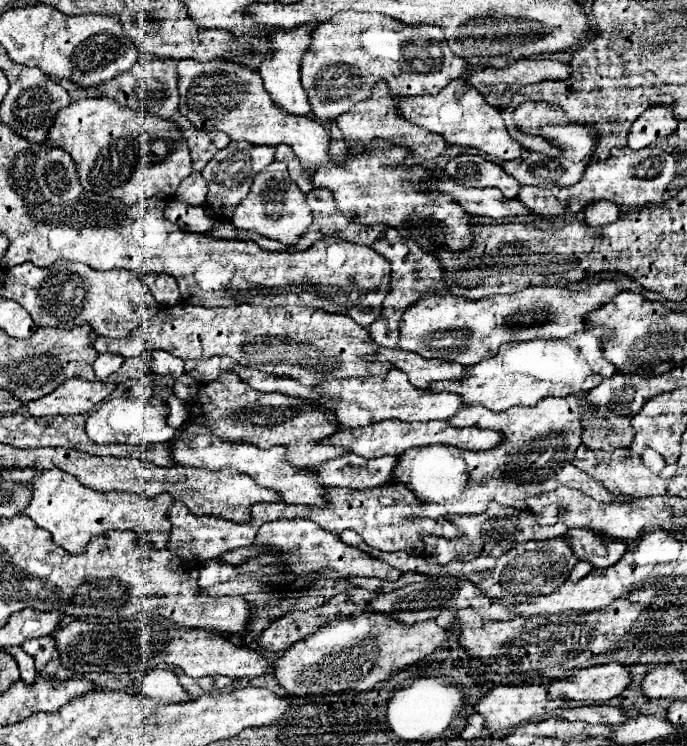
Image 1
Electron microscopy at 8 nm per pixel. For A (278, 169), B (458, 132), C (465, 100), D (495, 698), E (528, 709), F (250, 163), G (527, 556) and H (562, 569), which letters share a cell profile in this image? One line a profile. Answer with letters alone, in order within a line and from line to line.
A
B C
D E
F
G H

